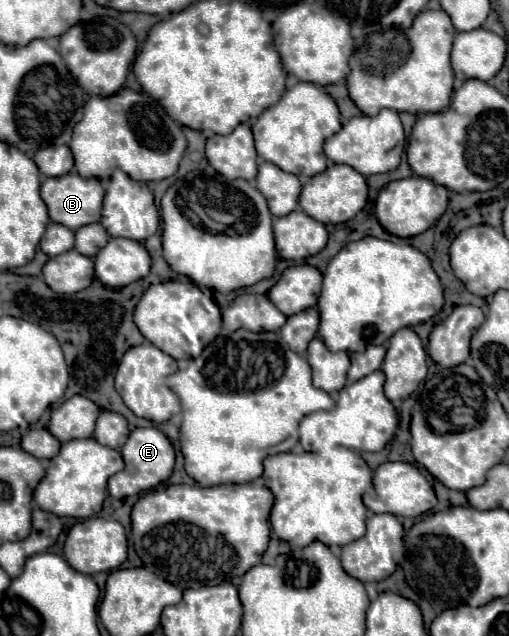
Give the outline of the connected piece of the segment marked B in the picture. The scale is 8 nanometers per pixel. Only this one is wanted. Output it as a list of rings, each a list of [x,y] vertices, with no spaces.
[[[76,171],[66,173],[64,177],[48,177],[40,187],[40,195],[48,207],[48,215],[54,223],[60,223],[72,231],[100,221],[100,205],[104,199],[104,189],[98,179],[82,179]]]

